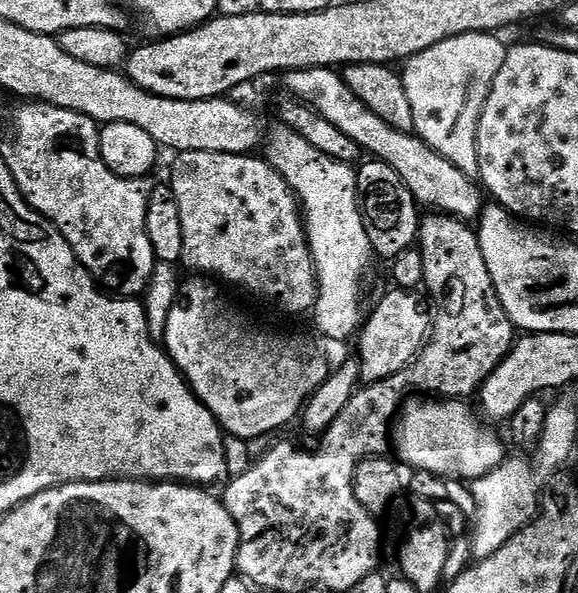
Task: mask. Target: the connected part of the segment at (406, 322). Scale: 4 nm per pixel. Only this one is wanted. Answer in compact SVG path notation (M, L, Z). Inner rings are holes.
M397 288L391 292L377 303L376 310L369 317L367 314L358 334L360 380L364 383L384 381L407 369L416 360L417 353L424 348L432 327L432 317L426 305L424 310L419 292Z

